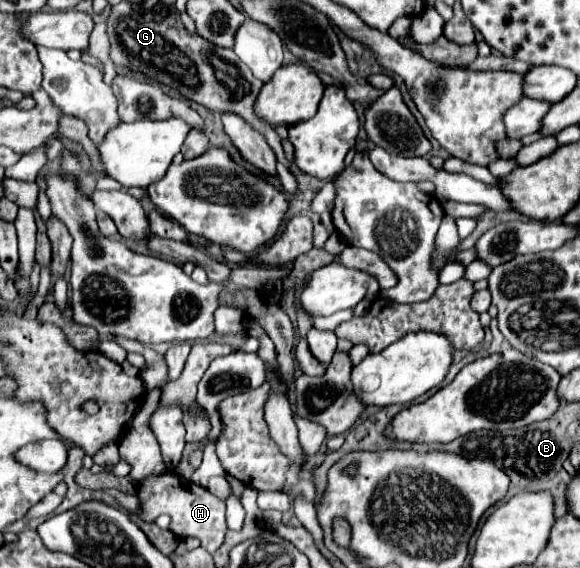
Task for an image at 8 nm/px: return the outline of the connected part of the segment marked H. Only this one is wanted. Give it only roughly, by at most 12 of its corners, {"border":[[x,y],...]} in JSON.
{"border":[[167,470],[139,486],[139,516],[215,552],[225,502]]}

